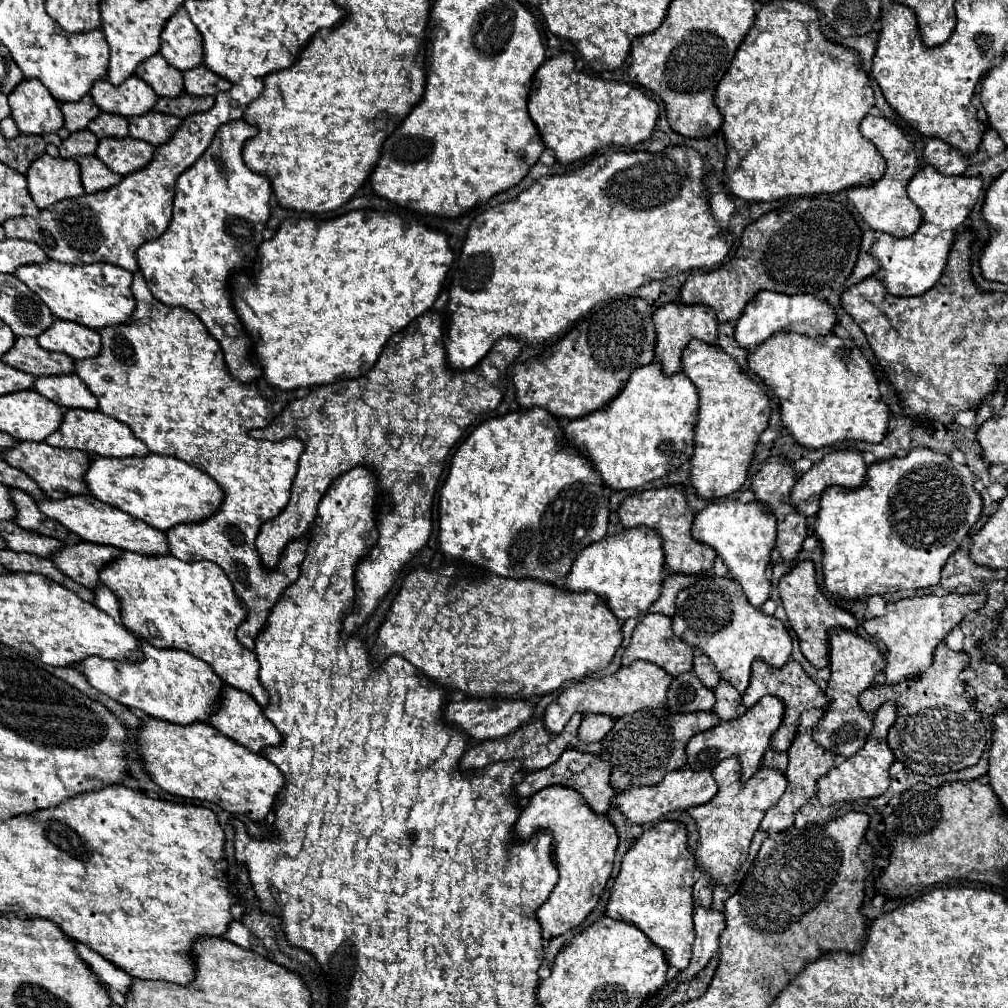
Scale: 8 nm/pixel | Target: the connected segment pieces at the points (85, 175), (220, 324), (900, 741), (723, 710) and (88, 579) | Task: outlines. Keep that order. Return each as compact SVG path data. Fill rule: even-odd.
M84 157L78 161L80 165L80 175L82 175L82 185L86 193L98 193L108 187L114 187L116 183L122 181L122 177L114 171L110 171L98 157Z
M244 119L230 121L230 123L222 125L216 131L210 147L200 155L200 159L178 177L174 215L172 215L172 223L166 229L166 233L160 239L144 243L136 253L138 263L140 263L140 271L144 273L144 279L148 283L148 289L152 291L152 295L158 301L162 301L164 305L184 307L184 309L192 311L194 315L198 315L198 319L206 325L206 329L222 343L228 369L242 383L250 383L256 377L260 377L262 369L260 369L260 363L256 361L256 355L252 351L252 339L246 333L240 333L238 339L224 333L224 325L228 325L228 323L240 327L240 319L238 319L238 315L234 311L234 303L232 303L230 281L234 275L250 271L254 257L256 257L256 249L262 243L262 231L266 227L266 221L270 219L270 197L272 197L270 179L266 175L250 171L242 159L244 143L254 135L256 135L256 127L248 125ZM232 341L240 341L240 349L232 349L232 347L236 347Z
M942 641L934 653L934 663L930 669L926 669L922 675L916 675L908 681L896 683L896 685L872 685L860 695L860 707L868 713L876 711L886 701L898 703L898 717L896 723L890 727L888 733L888 745L894 751L896 759L902 761L908 769L920 775L938 775L938 773L950 773L960 771L966 767L972 767L978 763L978 759L984 753L986 747L986 727L982 725L982 715L976 709L974 701L970 699L968 691L964 689L964 681L958 677L960 671L970 663L970 657L964 651L952 651Z
M720 681L716 687L714 687L714 693L716 693L716 705L714 705L714 713L720 715L722 721L730 721L730 719L736 719L740 717L746 707L742 705L742 695L726 681Z
M82 541L76 545L66 545L58 551L58 555L52 555L52 561L76 583L82 583L88 589L98 589L100 571L120 557L120 549Z

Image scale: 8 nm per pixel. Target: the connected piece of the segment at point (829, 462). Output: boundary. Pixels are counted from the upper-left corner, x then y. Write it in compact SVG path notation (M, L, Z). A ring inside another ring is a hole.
M838 449L838 451L832 451L824 457L824 461L820 463L814 463L810 471L806 471L794 485L792 489L792 503L794 507L810 517L810 515L816 515L818 509L820 509L820 497L824 493L824 489L832 487L832 485L842 485L842 487L858 487L862 485L864 481L864 473L866 473L866 463L862 459L862 453L858 449Z

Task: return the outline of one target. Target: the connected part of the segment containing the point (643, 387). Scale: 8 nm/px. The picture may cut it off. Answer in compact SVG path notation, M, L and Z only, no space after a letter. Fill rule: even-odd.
M650 363L646 367L640 367L630 375L624 389L618 393L616 399L612 399L606 407L574 419L568 423L566 439L570 439L586 457L590 459L592 467L602 475L604 485L618 491L618 489L636 489L644 483L650 483L654 479L664 477L666 473L676 471L682 463L690 461L694 455L694 425L698 421L698 391L696 385L682 373L664 375L660 363Z

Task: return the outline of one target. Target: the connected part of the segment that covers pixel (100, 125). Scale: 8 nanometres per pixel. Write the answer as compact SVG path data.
M100 113L98 119L94 119L88 127L98 139L106 139L106 137L128 137L128 119L122 119L120 115L106 115Z

